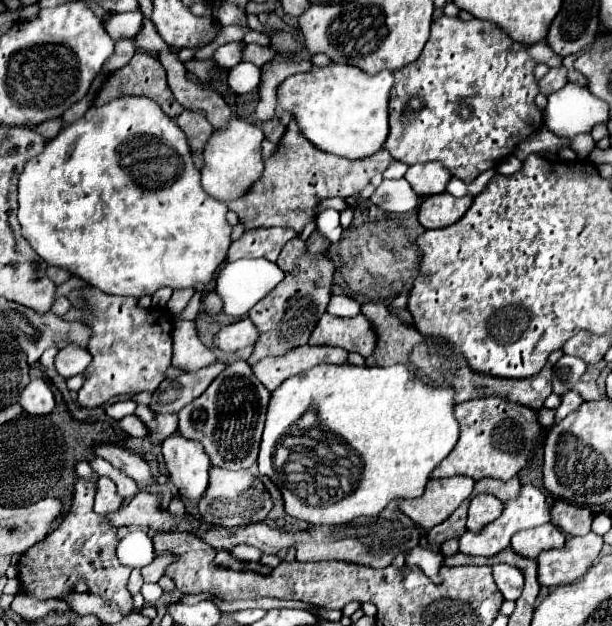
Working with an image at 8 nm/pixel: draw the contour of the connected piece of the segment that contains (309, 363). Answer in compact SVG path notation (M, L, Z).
M300 345L290 349L284 355L268 355L266 359L260 359L258 363L250 365L252 373L262 381L262 385L268 391L276 391L282 381L288 377L300 375L314 365L320 363L346 363L346 351L338 347L328 347L328 345Z

